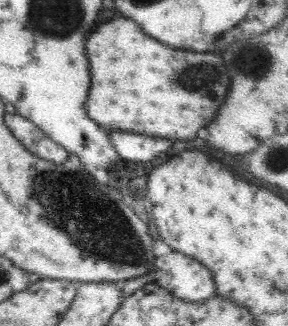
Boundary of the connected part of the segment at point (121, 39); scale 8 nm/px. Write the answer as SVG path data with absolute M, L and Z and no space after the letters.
M121 17L97 26L85 40L91 68L91 88L85 112L102 128L129 130L152 137L185 140L193 138L199 128L207 126L217 108L223 104L229 88L229 68L218 53L195 52L169 48L147 36L134 20Z

